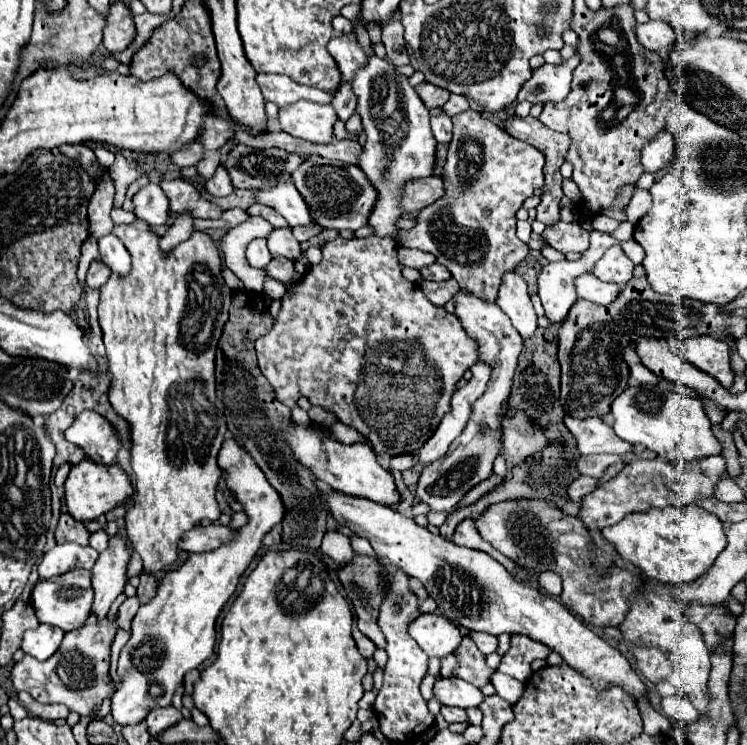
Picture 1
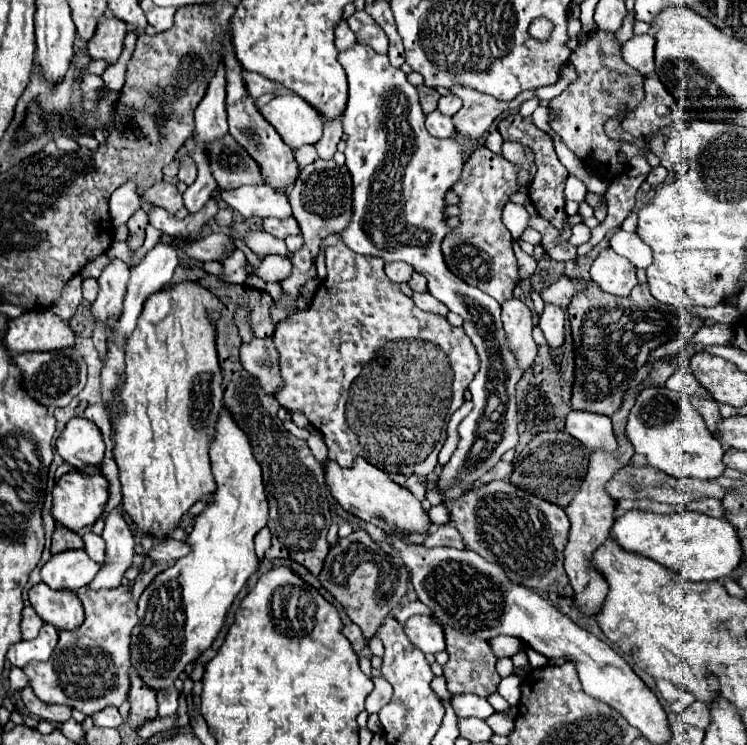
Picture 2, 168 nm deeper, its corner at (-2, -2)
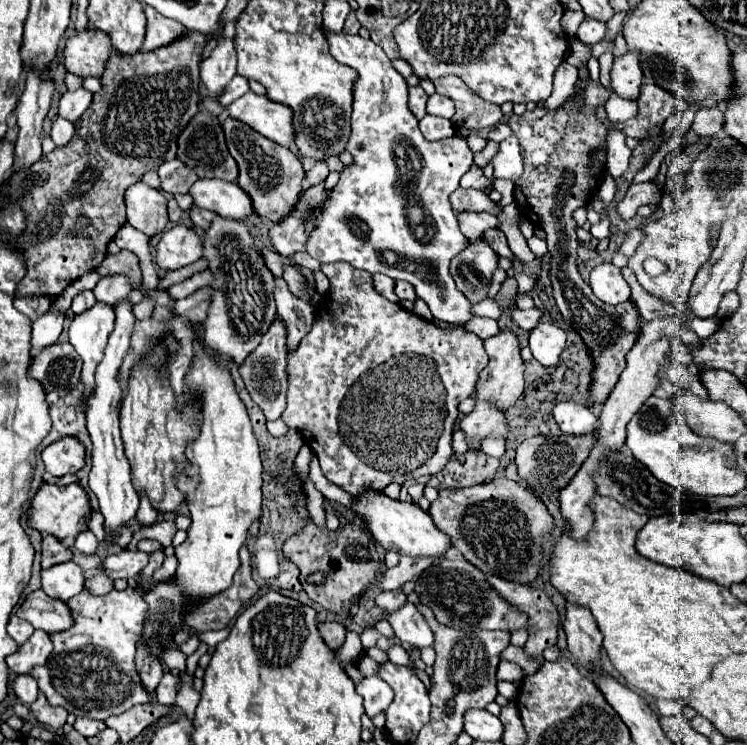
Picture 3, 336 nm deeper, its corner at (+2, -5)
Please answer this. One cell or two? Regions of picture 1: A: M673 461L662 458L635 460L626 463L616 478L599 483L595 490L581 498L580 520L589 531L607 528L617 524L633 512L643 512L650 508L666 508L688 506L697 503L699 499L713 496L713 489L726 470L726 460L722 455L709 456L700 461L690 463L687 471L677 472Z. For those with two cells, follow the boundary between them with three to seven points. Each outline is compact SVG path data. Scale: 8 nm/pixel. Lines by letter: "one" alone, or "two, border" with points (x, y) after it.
A: one

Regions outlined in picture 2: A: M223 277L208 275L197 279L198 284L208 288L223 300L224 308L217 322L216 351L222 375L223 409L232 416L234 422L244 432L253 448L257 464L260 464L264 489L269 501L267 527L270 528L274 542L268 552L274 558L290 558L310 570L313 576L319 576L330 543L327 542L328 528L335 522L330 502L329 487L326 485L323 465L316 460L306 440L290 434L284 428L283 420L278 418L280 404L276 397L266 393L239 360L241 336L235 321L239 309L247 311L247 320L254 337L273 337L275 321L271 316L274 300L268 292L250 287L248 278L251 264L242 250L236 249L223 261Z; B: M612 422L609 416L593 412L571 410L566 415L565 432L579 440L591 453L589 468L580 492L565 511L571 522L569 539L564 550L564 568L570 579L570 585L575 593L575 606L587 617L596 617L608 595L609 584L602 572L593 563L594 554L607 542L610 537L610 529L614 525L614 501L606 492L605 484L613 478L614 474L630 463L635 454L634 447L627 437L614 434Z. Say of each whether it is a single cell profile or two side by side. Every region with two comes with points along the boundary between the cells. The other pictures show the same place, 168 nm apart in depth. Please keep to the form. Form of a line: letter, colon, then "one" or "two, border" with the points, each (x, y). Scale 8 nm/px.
A: two, border (221, 279), (231, 283), (247, 283)
B: two, border (618, 436), (616, 438), (618, 446), (612, 453), (606, 454), (602, 451), (591, 453)

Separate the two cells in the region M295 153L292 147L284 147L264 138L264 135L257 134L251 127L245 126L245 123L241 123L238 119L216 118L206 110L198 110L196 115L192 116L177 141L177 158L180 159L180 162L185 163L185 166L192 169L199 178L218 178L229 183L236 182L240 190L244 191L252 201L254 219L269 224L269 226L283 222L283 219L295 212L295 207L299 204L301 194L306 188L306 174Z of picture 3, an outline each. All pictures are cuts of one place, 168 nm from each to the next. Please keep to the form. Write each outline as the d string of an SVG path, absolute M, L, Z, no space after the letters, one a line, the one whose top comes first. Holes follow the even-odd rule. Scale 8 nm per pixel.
M198 110L178 137L177 158L199 178L218 178L234 183L237 178L237 164L229 153L222 124L222 117L216 118L209 111Z
M224 117L222 128L229 153L237 164L235 182L252 201L254 219L269 226L283 222L283 219L295 212L306 188L306 174L298 155L292 147L284 147L264 138L264 135L257 134L233 117Z

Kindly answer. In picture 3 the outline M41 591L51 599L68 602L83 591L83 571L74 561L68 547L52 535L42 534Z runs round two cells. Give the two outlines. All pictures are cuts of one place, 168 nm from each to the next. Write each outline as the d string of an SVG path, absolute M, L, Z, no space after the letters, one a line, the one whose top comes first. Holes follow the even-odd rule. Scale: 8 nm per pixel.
M42 534L42 555L41 555L41 568L48 569L53 567L53 565L59 565L60 563L65 563L65 561L70 561L73 558L73 553L68 547L56 539L52 535Z
M73 560L53 565L41 572L41 591L51 599L68 602L83 591L85 578L83 571Z

